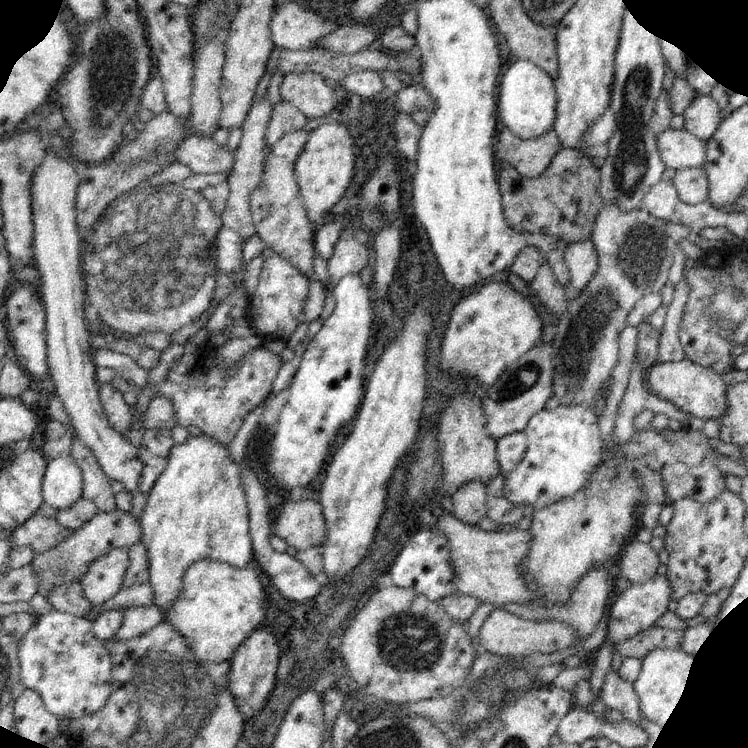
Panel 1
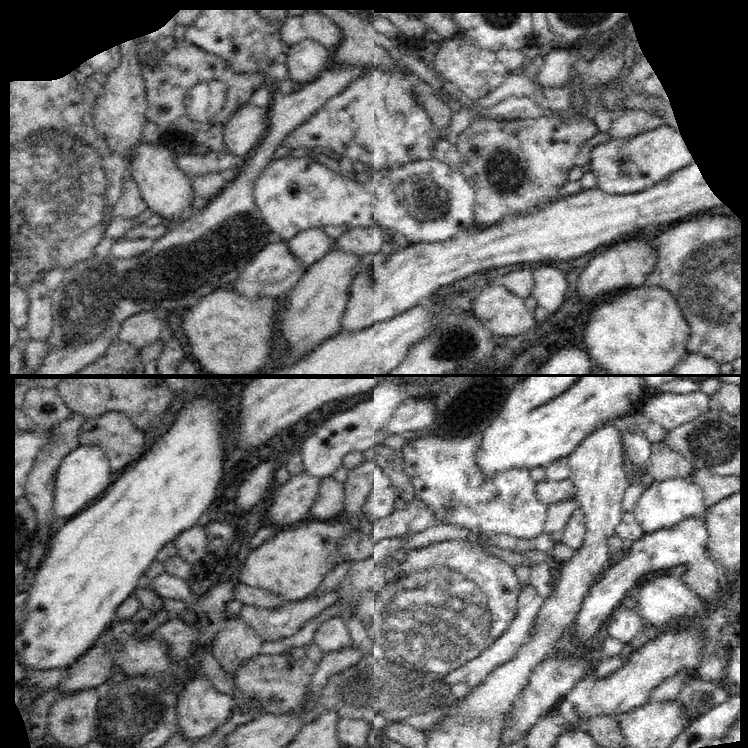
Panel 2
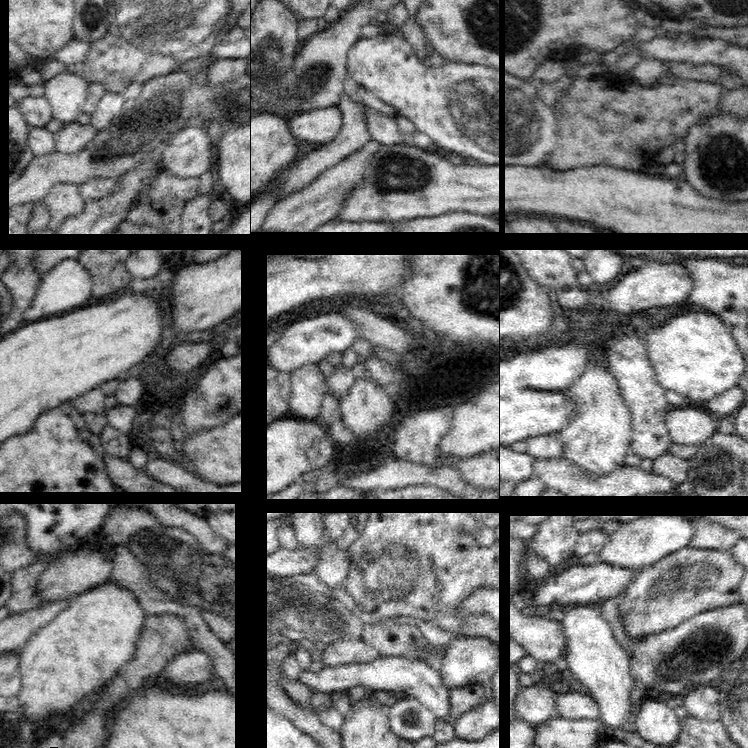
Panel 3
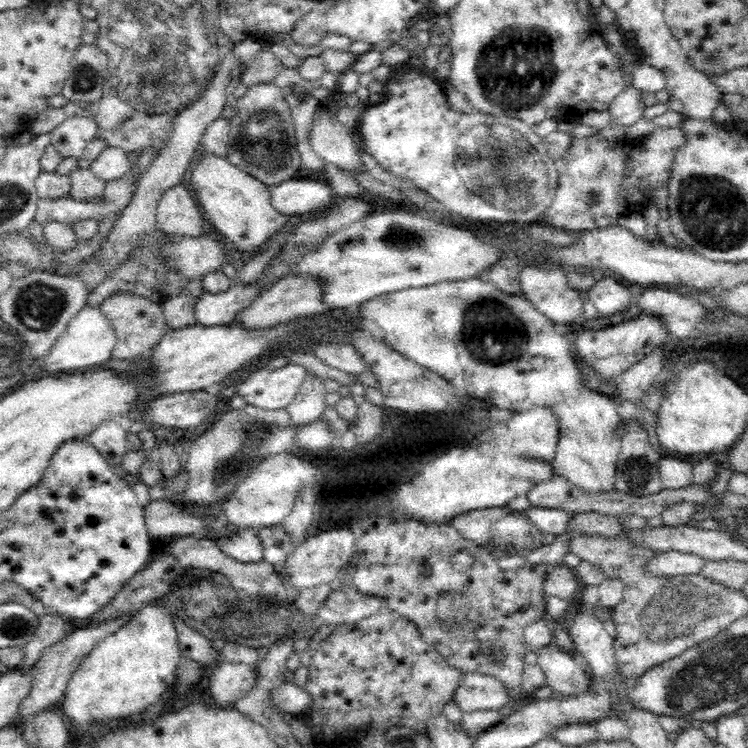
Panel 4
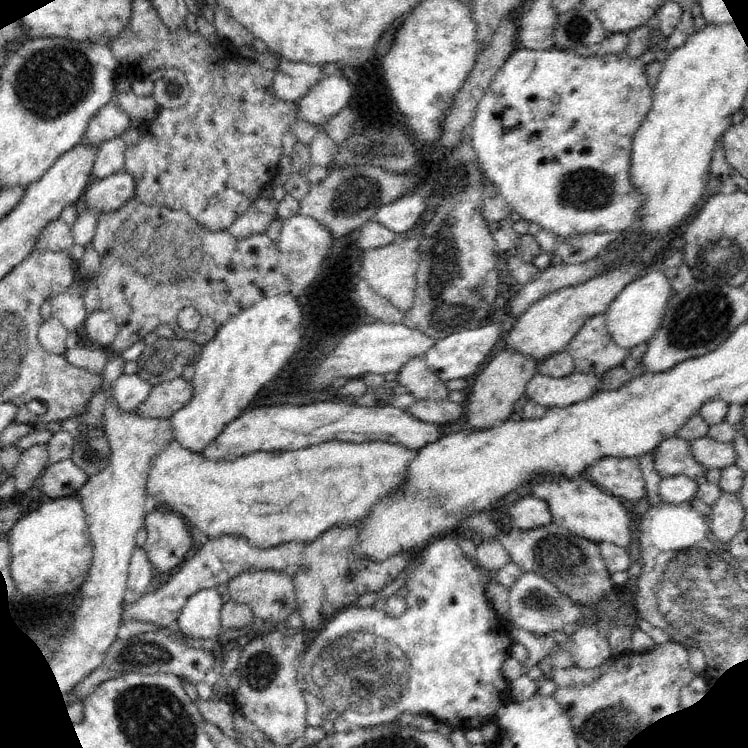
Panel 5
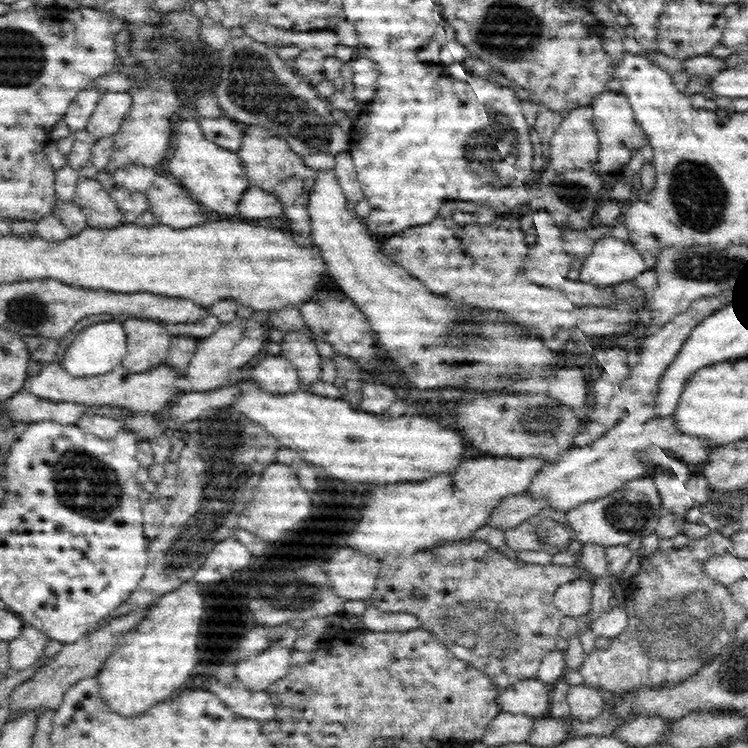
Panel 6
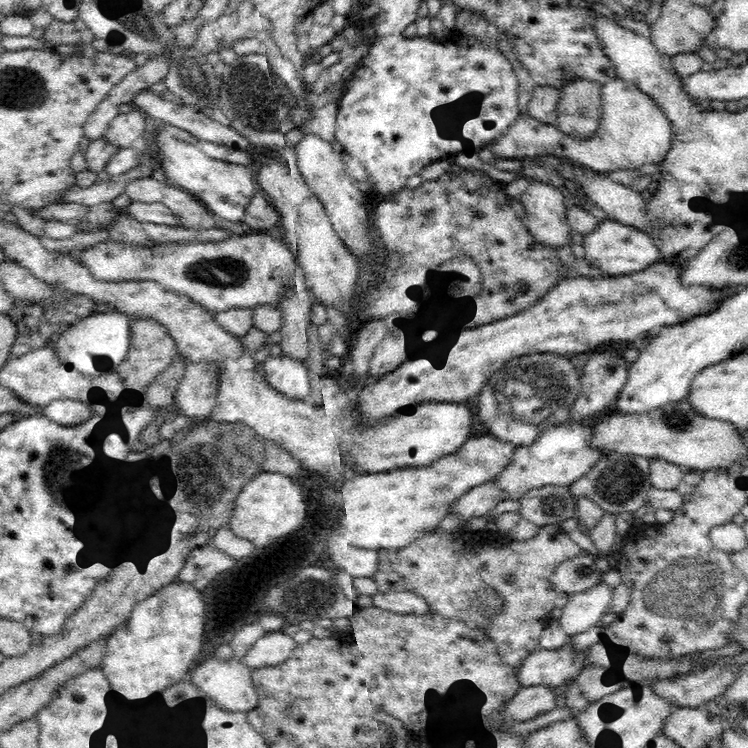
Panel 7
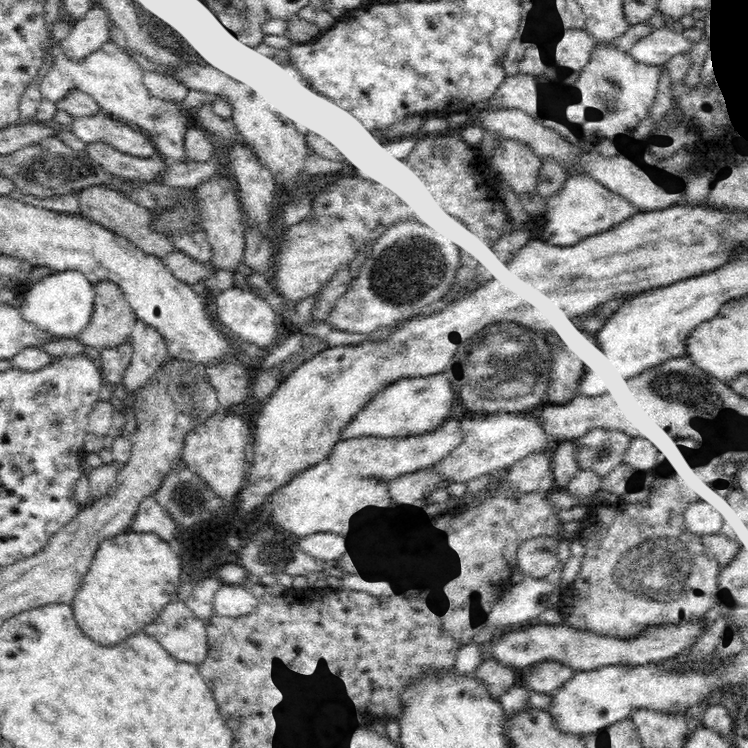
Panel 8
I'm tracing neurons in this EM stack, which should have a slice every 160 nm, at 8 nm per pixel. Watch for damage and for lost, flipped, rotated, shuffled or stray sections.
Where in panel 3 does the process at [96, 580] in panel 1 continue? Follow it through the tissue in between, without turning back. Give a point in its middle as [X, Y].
[690, 427]

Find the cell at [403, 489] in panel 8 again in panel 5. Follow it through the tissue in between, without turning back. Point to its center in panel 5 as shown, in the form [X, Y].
[166, 399]

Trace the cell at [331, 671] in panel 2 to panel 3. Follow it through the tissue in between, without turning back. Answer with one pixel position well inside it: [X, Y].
[285, 563]

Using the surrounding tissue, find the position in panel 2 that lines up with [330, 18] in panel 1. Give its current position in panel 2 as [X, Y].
[168, 671]

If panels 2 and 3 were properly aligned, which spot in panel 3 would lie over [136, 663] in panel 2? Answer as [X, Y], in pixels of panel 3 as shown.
[40, 474]

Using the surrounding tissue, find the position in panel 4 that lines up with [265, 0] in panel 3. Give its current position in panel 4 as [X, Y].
[258, 70]

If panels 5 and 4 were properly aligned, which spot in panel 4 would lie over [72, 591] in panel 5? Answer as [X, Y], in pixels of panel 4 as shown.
[720, 363]

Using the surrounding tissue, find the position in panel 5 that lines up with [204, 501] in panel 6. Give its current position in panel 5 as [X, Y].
[459, 245]

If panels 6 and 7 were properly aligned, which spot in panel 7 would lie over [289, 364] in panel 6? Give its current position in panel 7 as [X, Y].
[293, 375]

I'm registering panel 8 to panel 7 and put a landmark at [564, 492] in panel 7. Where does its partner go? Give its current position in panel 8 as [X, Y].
[533, 466]

